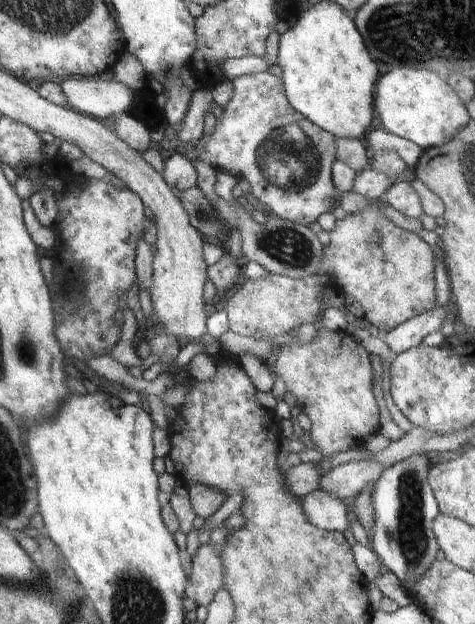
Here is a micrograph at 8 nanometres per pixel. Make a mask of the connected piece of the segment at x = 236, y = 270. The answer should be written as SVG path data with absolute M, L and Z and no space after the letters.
M226 253L218 263L207 267L207 277L220 296L230 295L244 279L243 263L236 263L236 259Z

